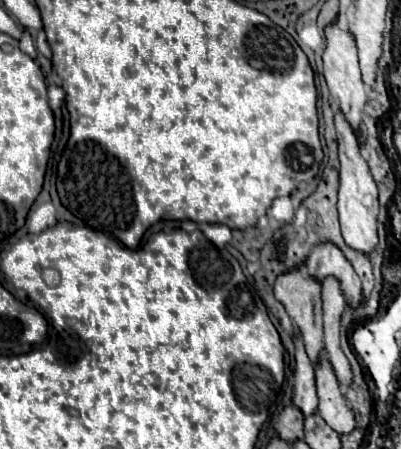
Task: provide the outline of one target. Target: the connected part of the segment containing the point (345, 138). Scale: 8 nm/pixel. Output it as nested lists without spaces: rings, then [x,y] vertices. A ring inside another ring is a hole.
[[[334,108],[334,122],[338,130],[338,148],[340,148],[340,192],[338,192],[338,216],[340,216],[340,230],[346,246],[358,250],[362,254],[372,254],[378,244],[376,234],[376,216],[378,216],[378,190],[376,182],[370,174],[368,162],[360,154],[358,136],[346,124],[342,112]]]

